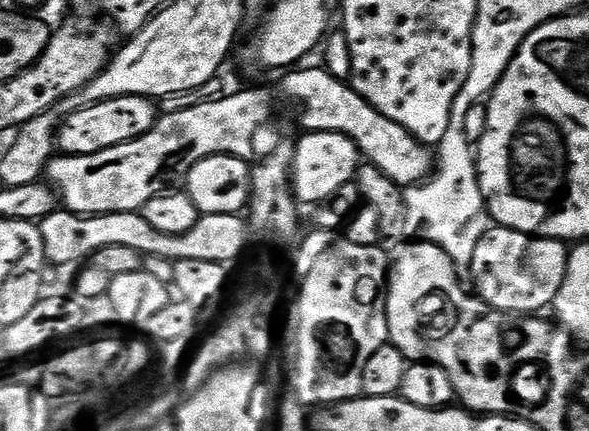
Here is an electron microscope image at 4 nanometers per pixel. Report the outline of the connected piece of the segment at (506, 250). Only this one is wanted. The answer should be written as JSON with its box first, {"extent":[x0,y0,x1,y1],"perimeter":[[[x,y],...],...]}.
{"extent":[467,226,570,315],"perimeter":[[[490,226],[485,236],[475,245],[475,253],[471,257],[467,268],[467,274],[473,278],[472,290],[477,298],[487,305],[491,305],[500,311],[510,311],[512,315],[533,315],[552,304],[553,299],[559,293],[563,285],[563,277],[567,273],[567,261],[570,248],[559,239],[542,239],[540,235],[528,235],[515,229]]]}

